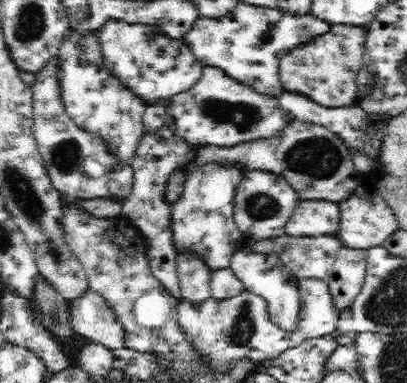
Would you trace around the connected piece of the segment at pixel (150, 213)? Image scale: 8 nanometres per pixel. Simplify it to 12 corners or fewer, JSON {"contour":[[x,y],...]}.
{"contour":[[168,126],[145,133],[121,214],[149,248],[149,266],[182,298],[167,179],[196,157]]}

